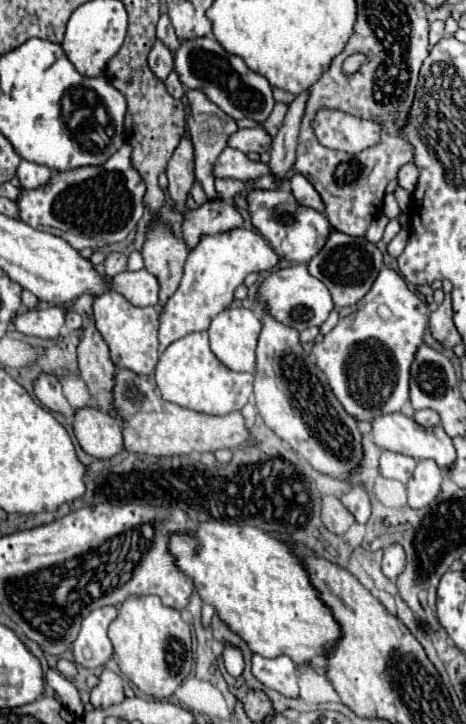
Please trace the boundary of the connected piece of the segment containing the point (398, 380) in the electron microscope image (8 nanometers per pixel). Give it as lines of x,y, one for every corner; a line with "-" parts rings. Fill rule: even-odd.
383,269
371,291
357,303
355,311
341,319
337,327
325,335
323,343
315,343
313,353
317,357
317,367
325,373
331,391
355,421
371,423
373,419
377,419
377,415
401,411
401,407
409,401
409,367
417,347
423,343
427,319
427,303
407,287
397,271

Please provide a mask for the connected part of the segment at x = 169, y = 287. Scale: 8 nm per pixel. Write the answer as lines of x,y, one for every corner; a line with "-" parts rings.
151,221
141,255
145,269
159,281
159,307
163,307
169,301
169,295
173,295
181,283
183,265
189,251
183,239
175,237
167,227

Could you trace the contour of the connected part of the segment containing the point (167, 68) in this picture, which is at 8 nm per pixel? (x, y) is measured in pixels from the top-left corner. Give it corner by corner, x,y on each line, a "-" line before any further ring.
155,41
149,53
149,67
155,73
155,77
161,81
165,81
173,71
173,53
161,41

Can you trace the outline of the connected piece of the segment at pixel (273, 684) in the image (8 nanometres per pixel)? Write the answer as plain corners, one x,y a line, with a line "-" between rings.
253,655
253,675
269,689
279,691
285,697
297,699
297,665
287,655
265,659
261,655

